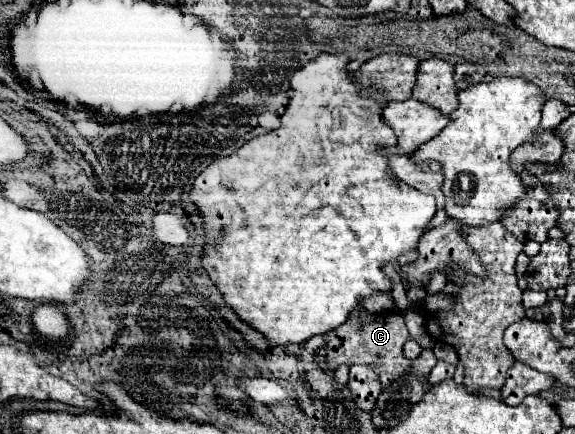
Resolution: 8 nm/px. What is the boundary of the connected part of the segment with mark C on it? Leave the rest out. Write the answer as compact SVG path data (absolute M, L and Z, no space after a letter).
M355 308L355 312L351 312L345 324L325 334L325 346L317 350L317 356L323 358L325 370L337 370L341 364L373 366L375 374L379 376L381 388L385 390L395 378L405 376L411 368L411 360L403 356L403 344L407 342L407 338L409 338L409 332L402 312L386 312L372 316L363 308Z

